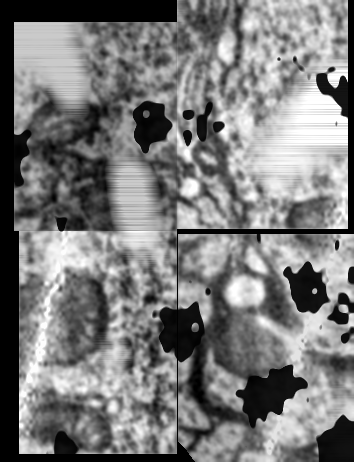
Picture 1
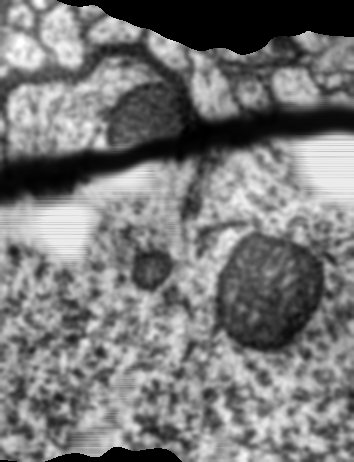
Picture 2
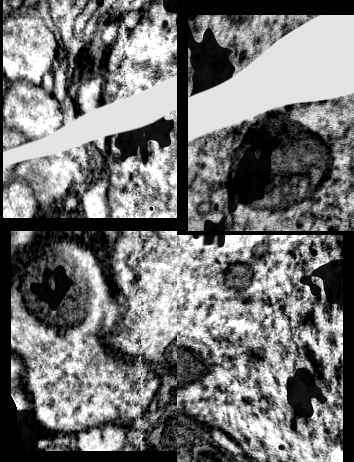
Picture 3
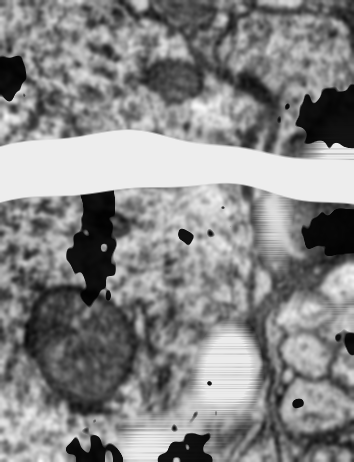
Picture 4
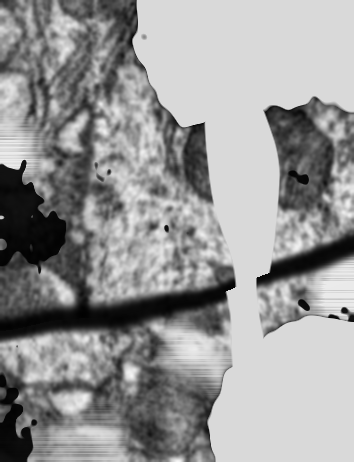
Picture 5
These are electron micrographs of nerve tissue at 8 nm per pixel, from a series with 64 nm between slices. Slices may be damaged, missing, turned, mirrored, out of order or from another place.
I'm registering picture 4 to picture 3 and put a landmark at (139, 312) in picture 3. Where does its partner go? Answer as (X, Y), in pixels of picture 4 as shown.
(233, 140)

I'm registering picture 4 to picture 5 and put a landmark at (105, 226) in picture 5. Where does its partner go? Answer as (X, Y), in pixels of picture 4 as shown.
(234, 285)

